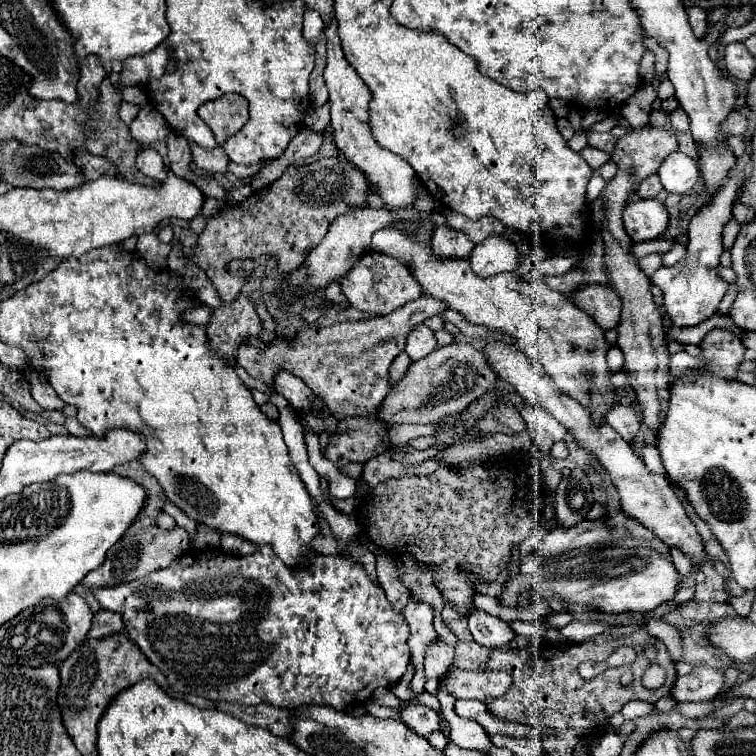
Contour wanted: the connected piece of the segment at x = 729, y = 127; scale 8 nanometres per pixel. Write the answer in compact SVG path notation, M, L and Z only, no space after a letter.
M732 111L732 113L726 117L724 125L722 125L722 131L728 131L730 135L742 135L742 133L746 133L746 129L748 129L746 119L744 119L740 113L736 113L736 111Z

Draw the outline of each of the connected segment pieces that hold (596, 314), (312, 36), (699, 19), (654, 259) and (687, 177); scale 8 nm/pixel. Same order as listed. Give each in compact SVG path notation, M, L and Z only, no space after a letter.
M602 283L584 285L584 291L574 293L572 300L576 303L576 307L586 311L604 331L616 327L620 321L620 309L622 309L620 297L608 285Z
M306 9L304 11L304 37L306 37L306 41L314 47L316 43L318 43L318 39L320 39L320 35L324 33L324 21L322 21L322 17L320 17L320 13L318 11L314 11L314 9Z
M688 7L688 15L690 15L690 25L696 33L696 37L702 39L704 31L706 31L706 11L702 7Z
M652 253L652 255L646 255L640 259L640 267L642 271L650 277L658 267L662 265L662 253Z
M674 151L664 159L664 163L658 169L658 177L662 187L668 193L686 193L694 187L698 181L698 163L692 161L688 155Z

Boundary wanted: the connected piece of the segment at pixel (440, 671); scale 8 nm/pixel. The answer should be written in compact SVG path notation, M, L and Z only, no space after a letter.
M442 641L430 643L426 649L426 661L424 661L426 677L428 679L442 679L450 671L452 659L454 659L454 649L450 645L446 645Z

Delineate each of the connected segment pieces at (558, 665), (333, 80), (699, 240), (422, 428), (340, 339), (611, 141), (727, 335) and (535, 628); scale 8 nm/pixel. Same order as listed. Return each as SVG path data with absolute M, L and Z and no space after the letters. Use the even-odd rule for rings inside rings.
M638 629L626 637L610 637L610 635L596 635L590 637L582 643L568 643L564 651L558 651L554 647L554 643L546 641L546 639L536 639L528 649L524 651L510 651L506 647L492 651L490 659L488 659L488 667L490 669L502 669L508 671L514 679L512 689L500 699L490 699L488 701L488 709L498 717L498 719L506 719L506 721L518 721L518 723L530 723L534 727L550 727L556 731L556 737L560 737L562 741L574 741L574 735L584 737L588 733L600 733L600 727L608 723L608 719L612 717L612 713L620 711L624 703L632 701L632 699L642 699L648 703L656 703L660 697L668 695L672 689L672 683L676 681L676 669L674 669L674 661L670 659L670 653L666 649L666 645L652 637L646 629ZM646 643L654 643L658 647L658 657L656 663L666 669L666 683L658 689L646 689L642 685L642 675L644 671L652 665L648 659L644 659L642 655L638 655L632 663L622 665L622 667L608 667L604 669L600 675L592 677L592 679L584 679L578 673L578 665L582 661L596 661L602 663L608 659L608 653L616 651L622 645L632 647L636 653L642 653L642 647ZM630 671L634 675L632 683L628 687L620 685L620 677L622 673ZM526 713L528 719L522 719L520 715Z
M336 19L326 27L326 49L328 49L328 59L326 59L326 69L324 69L324 79L326 87L330 91L330 115L332 115L332 127L334 127L334 141L338 149L346 155L346 159L360 171L364 171L372 191L384 201L388 211L398 211L398 209L408 209L416 203L420 197L420 191L428 191L416 171L400 159L400 155L380 147L376 139L372 139L372 127L368 127L368 103L372 101L372 91L368 91L368 85L356 75L356 69L344 59L344 51L340 47L338 39L338 27Z
M744 171L738 175L732 175L724 183L724 187L716 193L716 199L712 199L712 203L708 203L708 207L700 207L698 213L690 219L692 225L688 225L688 237L690 237L690 229L692 229L692 241L688 243L688 253L686 253L684 261L676 263L672 267L662 265L650 277L652 285L660 287L660 291L664 293L666 315L678 327L698 325L700 321L718 313L718 305L728 289L728 283L716 275L716 267L720 263L720 253L722 253L722 229L730 221L732 203L736 199L740 181L744 181L744 175L746 175Z
M434 423L430 425L394 425L388 431L388 437L394 445L406 445L410 439L422 437L422 435L430 435L434 431Z
M422 295L416 301L368 321L340 323L326 329L302 329L296 337L280 337L266 351L258 353L254 347L242 349L238 363L250 377L267 385L273 383L278 367L296 373L313 393L320 397L330 415L342 417L376 417L380 403L388 395L388 367L392 359L404 351L406 337L412 329L422 325L428 317L444 311L446 305L440 299Z
M588 133L588 145L596 147L600 151L612 153L616 145L616 137L612 133Z
M714 327L702 343L704 355L702 361L710 363L714 375L724 379L734 379L738 365L744 361L744 345L742 341L728 329Z
M515 620L511 623L513 630L517 635L530 638L543 638L545 636L548 626L542 623L527 622L522 620Z

